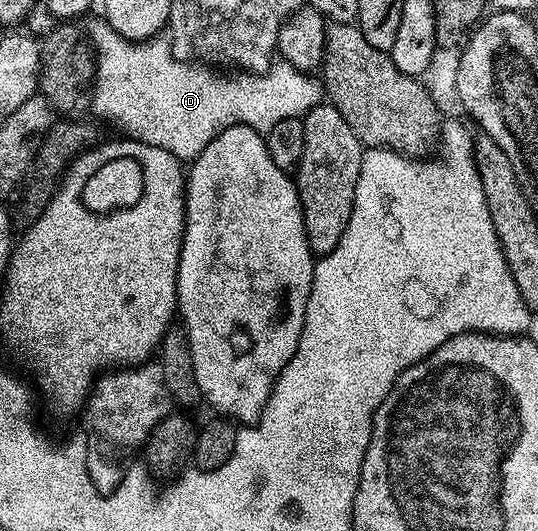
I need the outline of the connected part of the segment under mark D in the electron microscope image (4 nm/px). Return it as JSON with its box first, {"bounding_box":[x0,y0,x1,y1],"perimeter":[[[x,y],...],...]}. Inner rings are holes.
{"bounding_box":[88,17,324,161],"perimeter":[[[97,17],[88,26],[88,38],[90,46],[94,49],[94,81],[92,84],[92,111],[98,114],[100,118],[107,119],[110,123],[115,123],[119,127],[123,136],[137,139],[140,143],[148,145],[156,145],[160,149],[168,149],[168,153],[172,153],[176,158],[183,161],[193,161],[206,146],[209,145],[215,137],[224,129],[228,129],[232,125],[248,125],[252,129],[263,133],[272,129],[272,125],[276,125],[276,121],[284,121],[288,117],[301,117],[310,111],[313,107],[317,107],[324,99],[324,88],[317,78],[311,77],[305,71],[297,71],[294,66],[285,61],[271,62],[270,68],[261,73],[238,73],[235,79],[225,79],[222,75],[217,75],[214,71],[205,71],[205,66],[199,65],[194,61],[183,61],[177,59],[174,50],[170,48],[169,38],[155,37],[152,39],[143,39],[135,41],[126,39],[120,33],[116,33],[116,29],[112,29],[112,25],[107,23],[105,18]]]}

